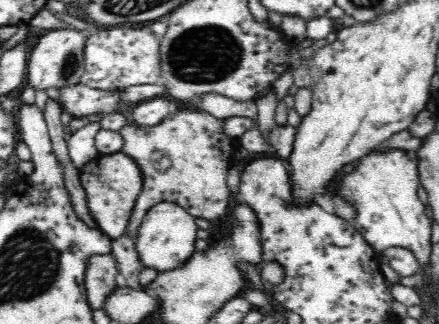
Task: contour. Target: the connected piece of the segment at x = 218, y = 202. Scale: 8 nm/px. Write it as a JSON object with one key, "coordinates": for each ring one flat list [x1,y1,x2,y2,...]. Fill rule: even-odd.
{"coordinates":[[184,108,179,113,154,127,124,126,120,133,125,139,122,153,140,163,144,174,144,187,139,193,126,235,115,239,111,243,111,255,117,262,117,269,123,275,125,283,137,291,143,288,139,283,139,275,143,271,143,262,136,251,139,226,143,216,156,203,162,201,173,202,185,208,193,217,215,219,224,216,232,204,233,197,227,175,233,167,237,147,241,146,239,138,229,138,223,134,223,120,215,118,202,109],[167,155,171,165,162,170,157,161,159,157]]}

